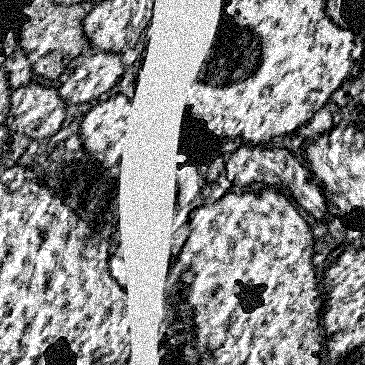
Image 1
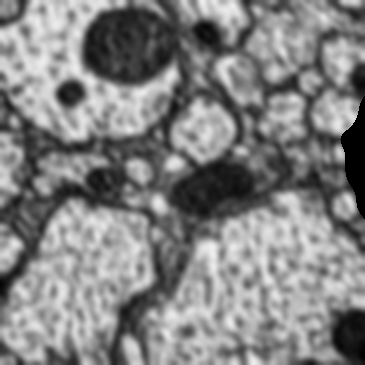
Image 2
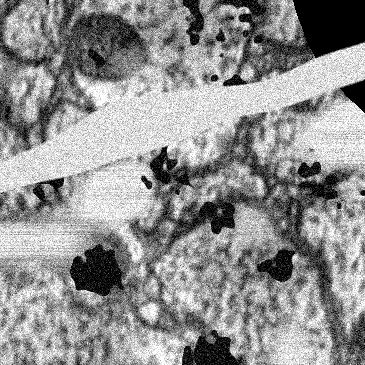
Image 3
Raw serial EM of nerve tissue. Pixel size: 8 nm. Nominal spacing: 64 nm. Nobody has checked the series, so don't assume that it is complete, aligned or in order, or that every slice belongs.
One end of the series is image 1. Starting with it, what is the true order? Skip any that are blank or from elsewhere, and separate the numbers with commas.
1, 3, 2

